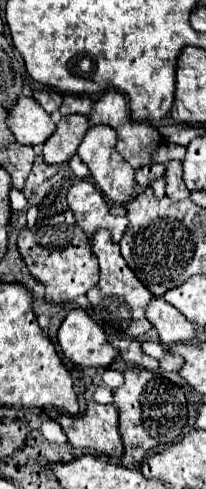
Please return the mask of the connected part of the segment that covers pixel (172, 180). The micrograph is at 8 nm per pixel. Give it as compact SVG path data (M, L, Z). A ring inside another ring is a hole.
M171 160L167 162L167 172L165 172L165 180L167 180L167 196L171 200L185 200L189 198L189 190L183 184L183 168L181 168L181 160Z

